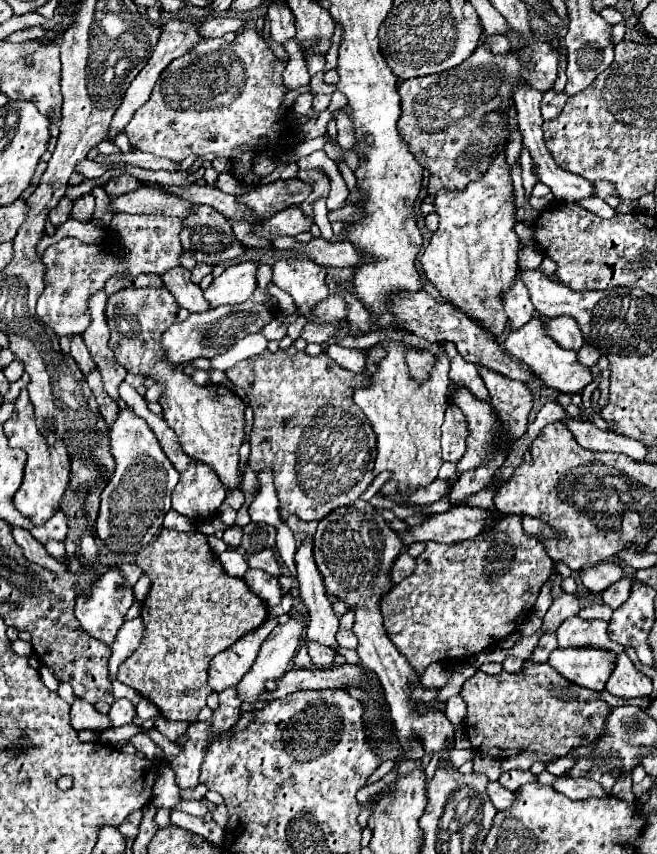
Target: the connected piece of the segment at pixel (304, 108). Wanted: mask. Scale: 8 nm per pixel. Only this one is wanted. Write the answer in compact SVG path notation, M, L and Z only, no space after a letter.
M304 93L299 95L293 103L293 112L297 115L305 115L311 117L311 104L313 103L313 95Z

